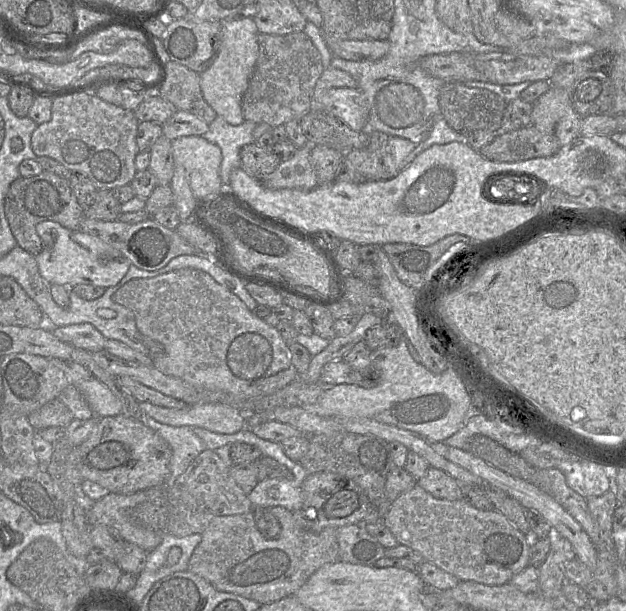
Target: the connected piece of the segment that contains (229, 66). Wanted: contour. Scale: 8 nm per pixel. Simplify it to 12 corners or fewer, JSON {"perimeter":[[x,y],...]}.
{"perimeter":[[253,18],[222,20],[200,74],[208,105],[233,126],[259,56]]}

